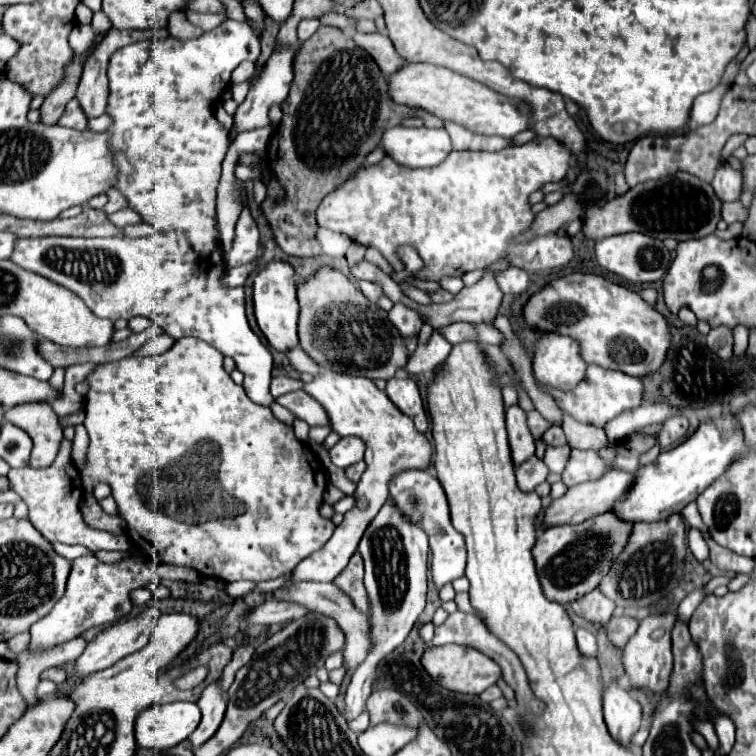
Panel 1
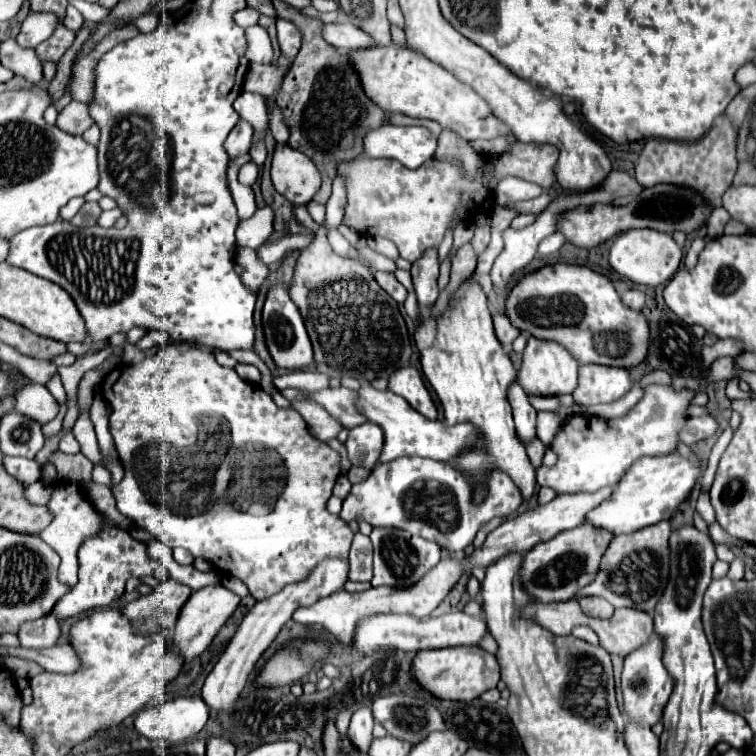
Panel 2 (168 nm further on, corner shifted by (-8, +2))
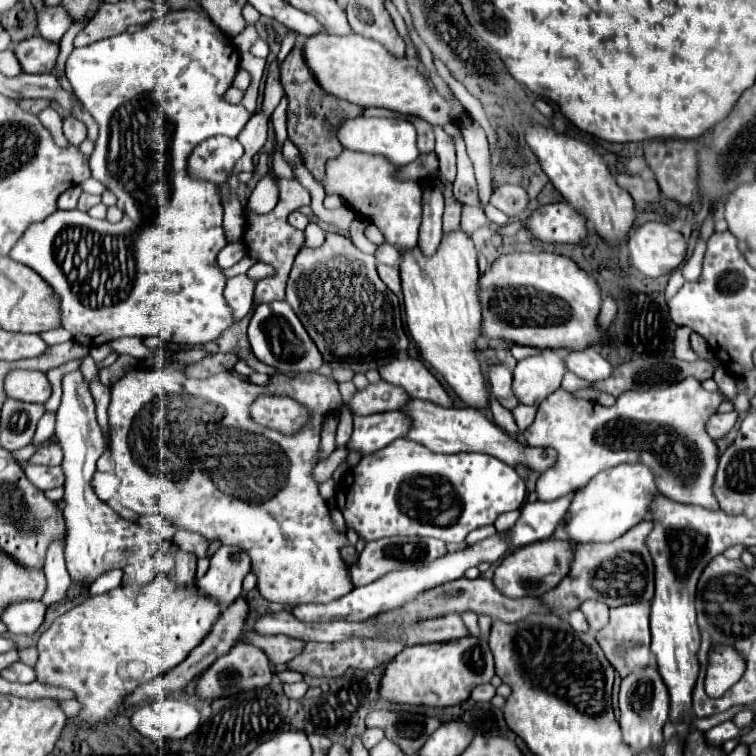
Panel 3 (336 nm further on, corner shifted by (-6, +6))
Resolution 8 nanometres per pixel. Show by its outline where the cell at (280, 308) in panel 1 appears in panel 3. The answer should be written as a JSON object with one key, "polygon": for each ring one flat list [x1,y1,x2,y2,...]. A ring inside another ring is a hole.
{"polygon":[[272,301,258,305,250,319,248,339,252,345,252,353,262,363,282,371,314,371,324,363,314,341,310,341,306,329,302,327,300,319,296,317,296,313,290,309,286,301]]}

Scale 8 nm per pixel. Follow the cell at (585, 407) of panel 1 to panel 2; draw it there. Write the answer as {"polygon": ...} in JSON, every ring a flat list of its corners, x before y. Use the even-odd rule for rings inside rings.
{"polygon":[[580,365,578,387,574,389,574,401,580,407,598,403,612,403,630,391,632,379,622,367,608,365]]}

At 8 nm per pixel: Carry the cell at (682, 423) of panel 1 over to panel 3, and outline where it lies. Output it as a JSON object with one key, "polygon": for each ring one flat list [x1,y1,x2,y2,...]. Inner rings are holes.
{"polygon":[[730,411,730,413,716,413,716,415,712,415,712,417,708,419,706,431,710,433,712,439,720,439,720,437,728,435,728,433,734,429,736,421,738,421,736,411]]}

